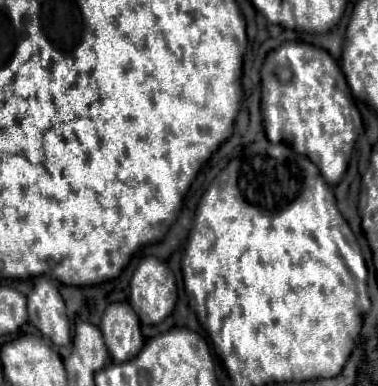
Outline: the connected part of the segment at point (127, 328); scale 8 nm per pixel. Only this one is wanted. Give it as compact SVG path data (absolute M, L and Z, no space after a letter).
M114 302L106 308L100 330L116 364L132 360L145 344L140 320L127 302Z

